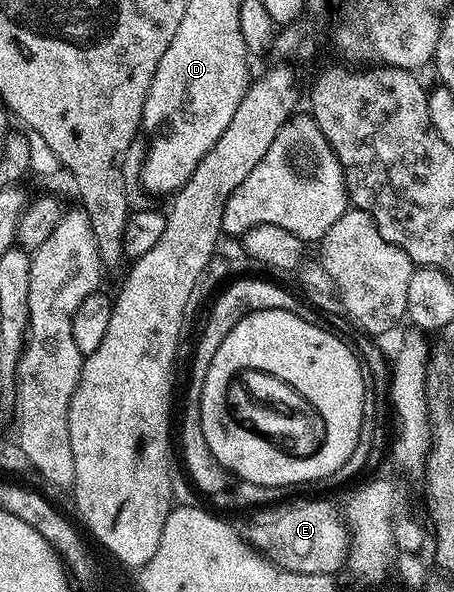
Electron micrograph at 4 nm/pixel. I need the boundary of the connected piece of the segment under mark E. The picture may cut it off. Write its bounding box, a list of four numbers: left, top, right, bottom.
[249,500,348,576]

